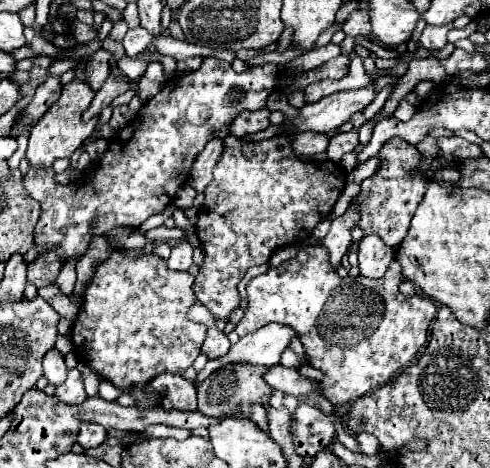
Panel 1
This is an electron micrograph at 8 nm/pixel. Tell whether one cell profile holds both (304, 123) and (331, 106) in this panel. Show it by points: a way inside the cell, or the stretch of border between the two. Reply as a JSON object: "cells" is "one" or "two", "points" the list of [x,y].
{"cells":"one","points":[[331,110]]}

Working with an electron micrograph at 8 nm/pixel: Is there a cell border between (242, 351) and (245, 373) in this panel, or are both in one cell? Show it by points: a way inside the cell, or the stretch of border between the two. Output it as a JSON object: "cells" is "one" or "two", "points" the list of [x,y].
{"cells":"two","points":[[196,387],[213,372],[219,371],[229,364],[252,364],[268,367]]}

